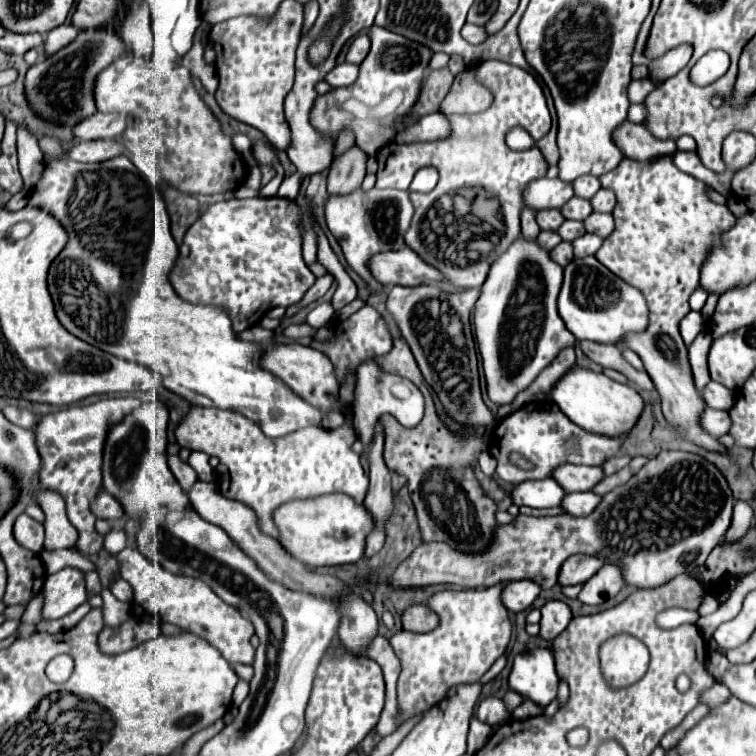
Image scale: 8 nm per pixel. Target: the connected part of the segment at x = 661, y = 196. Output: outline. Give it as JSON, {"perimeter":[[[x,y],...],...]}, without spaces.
{"perimeter":[[[658,156],[646,162],[636,162],[630,158],[624,158],[618,168],[614,168],[612,172],[600,176],[602,188],[610,188],[616,194],[616,208],[614,208],[614,218],[616,218],[616,228],[614,232],[604,240],[604,246],[596,252],[596,258],[610,270],[614,272],[618,278],[622,278],[624,282],[628,282],[630,286],[638,288],[648,304],[650,310],[650,318],[648,318],[648,328],[644,332],[628,332],[628,336],[624,336],[622,346],[634,350],[642,362],[646,372],[650,374],[660,400],[662,400],[662,412],[666,416],[668,422],[676,424],[684,436],[698,444],[704,446],[708,450],[724,450],[716,438],[712,438],[710,434],[706,434],[700,426],[698,426],[698,418],[704,410],[704,400],[698,394],[698,390],[694,388],[692,382],[692,372],[690,372],[690,364],[688,364],[688,350],[682,342],[680,336],[680,320],[690,312],[688,306],[688,298],[692,294],[692,290],[696,288],[698,280],[700,280],[700,266],[708,254],[708,250],[720,240],[720,234],[726,232],[728,228],[732,228],[732,224],[736,222],[736,216],[728,210],[728,206],[724,204],[716,204],[706,196],[706,186],[704,182],[696,180],[690,174],[680,172],[674,164],[672,164],[672,156]]]}

